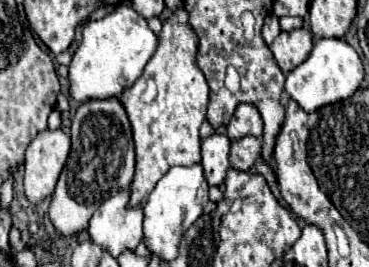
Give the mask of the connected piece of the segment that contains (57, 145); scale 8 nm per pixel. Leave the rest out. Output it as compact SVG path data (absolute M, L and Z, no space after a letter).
M40 131L26 149L24 191L30 203L42 203L52 195L56 179L70 153L70 137L62 131Z

